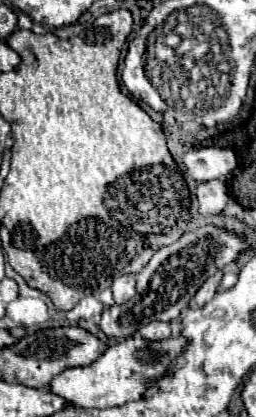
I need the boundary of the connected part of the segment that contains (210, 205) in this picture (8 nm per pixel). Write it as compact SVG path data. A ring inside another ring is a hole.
M205 181L197 185L197 199L199 199L199 211L203 215L217 215L227 207L229 191L225 181Z

